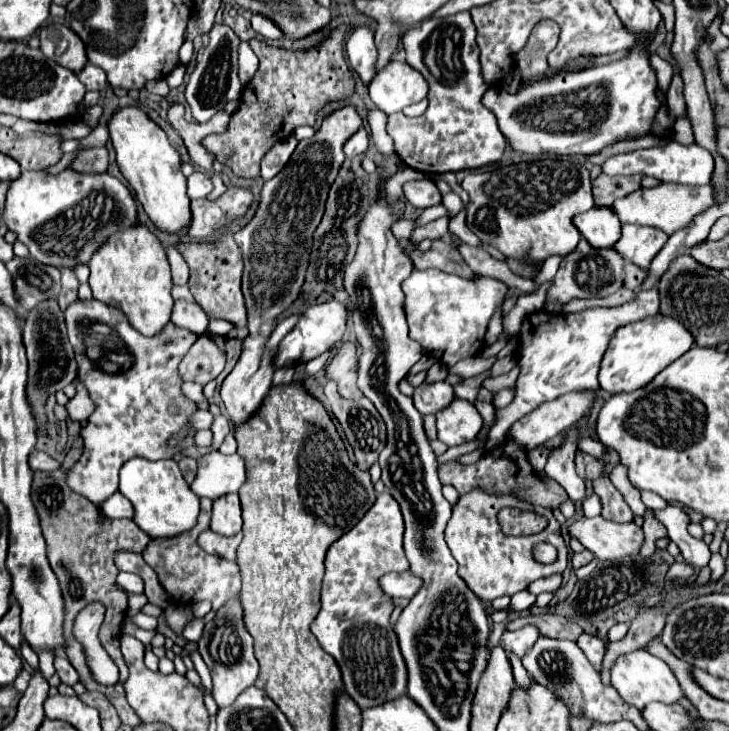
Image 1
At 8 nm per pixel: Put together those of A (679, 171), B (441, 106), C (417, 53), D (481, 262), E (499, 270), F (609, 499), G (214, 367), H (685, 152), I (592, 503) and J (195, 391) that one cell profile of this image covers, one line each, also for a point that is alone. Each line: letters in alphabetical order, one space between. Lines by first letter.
A H
B C
D E
F
G
I
J

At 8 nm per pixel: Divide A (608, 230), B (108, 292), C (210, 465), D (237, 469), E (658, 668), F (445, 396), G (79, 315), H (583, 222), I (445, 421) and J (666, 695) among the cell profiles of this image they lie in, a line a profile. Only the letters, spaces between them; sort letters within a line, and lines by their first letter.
A H
B
C D
E J
F
G
I

